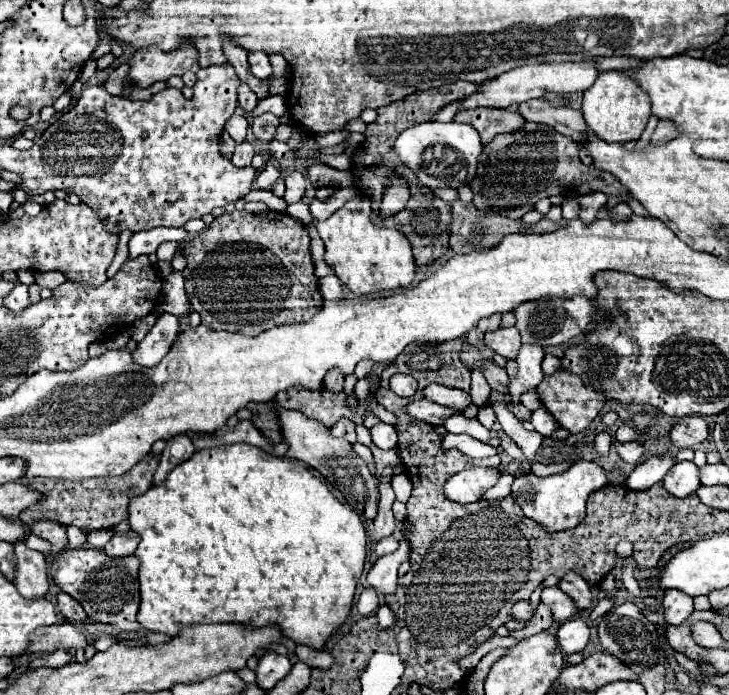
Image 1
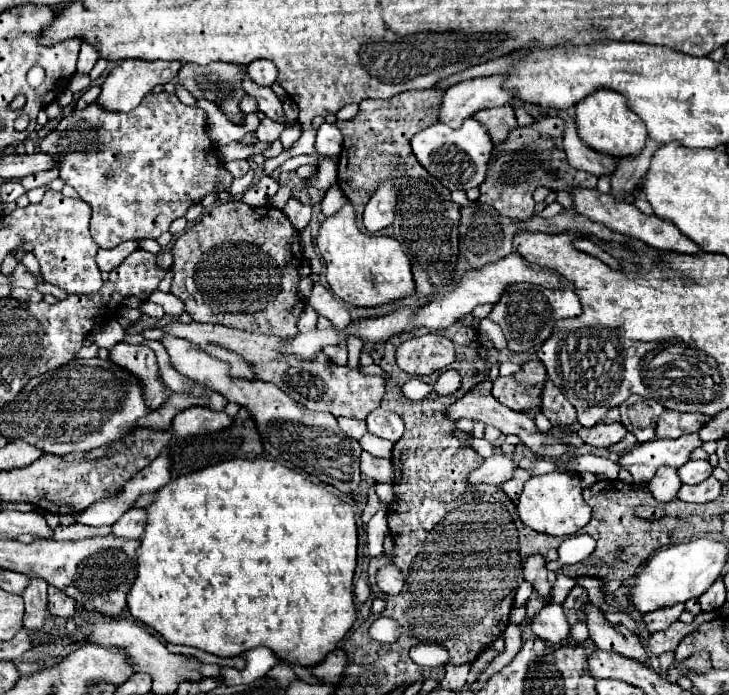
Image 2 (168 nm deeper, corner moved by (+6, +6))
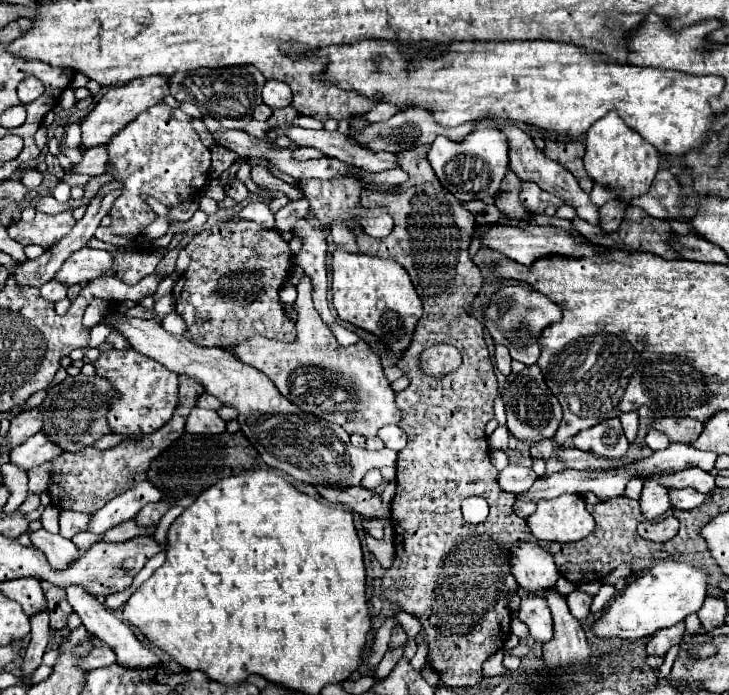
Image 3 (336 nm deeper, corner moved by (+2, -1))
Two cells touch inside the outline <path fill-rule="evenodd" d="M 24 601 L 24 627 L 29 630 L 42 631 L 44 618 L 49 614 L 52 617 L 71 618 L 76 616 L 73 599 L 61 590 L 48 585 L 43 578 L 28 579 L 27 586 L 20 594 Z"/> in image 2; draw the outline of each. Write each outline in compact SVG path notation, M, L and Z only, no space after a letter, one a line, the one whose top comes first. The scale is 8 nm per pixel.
M43 578L28 579L27 586L20 594L24 601L24 627L42 631L48 611L48 582Z
M48 585L48 611L47 614L52 617L71 618L76 616L76 602L67 597L67 594L61 590Z

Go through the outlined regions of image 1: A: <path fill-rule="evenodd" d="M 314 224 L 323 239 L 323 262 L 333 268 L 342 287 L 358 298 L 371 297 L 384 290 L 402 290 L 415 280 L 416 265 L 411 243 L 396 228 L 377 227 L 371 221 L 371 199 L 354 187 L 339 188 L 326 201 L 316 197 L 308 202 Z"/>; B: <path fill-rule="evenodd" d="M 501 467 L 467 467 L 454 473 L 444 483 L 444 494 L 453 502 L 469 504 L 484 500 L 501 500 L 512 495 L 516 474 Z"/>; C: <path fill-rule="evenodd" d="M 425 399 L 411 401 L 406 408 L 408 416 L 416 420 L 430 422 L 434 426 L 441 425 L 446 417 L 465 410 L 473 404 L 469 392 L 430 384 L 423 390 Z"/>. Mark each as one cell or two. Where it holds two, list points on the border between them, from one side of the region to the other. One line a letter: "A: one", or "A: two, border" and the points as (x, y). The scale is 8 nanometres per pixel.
A: two, border (359, 194), (349, 199), (328, 217), (315, 222)
B: two, border (503, 470), (498, 479), (484, 493), (483, 498)
C: two, border (425, 399), (443, 406), (453, 407), (459, 411)

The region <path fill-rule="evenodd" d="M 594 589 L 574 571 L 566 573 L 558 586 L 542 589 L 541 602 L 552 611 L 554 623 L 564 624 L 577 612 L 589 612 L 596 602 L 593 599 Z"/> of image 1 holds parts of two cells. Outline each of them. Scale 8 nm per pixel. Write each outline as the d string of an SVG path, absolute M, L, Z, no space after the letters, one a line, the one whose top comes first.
M574 571L566 573L566 576L560 579L558 588L570 596L579 611L587 613L595 605L596 597L593 599L591 594L594 589Z
M558 586L543 587L540 599L544 605L551 609L554 623L557 622L560 625L567 622L567 620L571 620L577 612L580 612L570 596L561 591Z

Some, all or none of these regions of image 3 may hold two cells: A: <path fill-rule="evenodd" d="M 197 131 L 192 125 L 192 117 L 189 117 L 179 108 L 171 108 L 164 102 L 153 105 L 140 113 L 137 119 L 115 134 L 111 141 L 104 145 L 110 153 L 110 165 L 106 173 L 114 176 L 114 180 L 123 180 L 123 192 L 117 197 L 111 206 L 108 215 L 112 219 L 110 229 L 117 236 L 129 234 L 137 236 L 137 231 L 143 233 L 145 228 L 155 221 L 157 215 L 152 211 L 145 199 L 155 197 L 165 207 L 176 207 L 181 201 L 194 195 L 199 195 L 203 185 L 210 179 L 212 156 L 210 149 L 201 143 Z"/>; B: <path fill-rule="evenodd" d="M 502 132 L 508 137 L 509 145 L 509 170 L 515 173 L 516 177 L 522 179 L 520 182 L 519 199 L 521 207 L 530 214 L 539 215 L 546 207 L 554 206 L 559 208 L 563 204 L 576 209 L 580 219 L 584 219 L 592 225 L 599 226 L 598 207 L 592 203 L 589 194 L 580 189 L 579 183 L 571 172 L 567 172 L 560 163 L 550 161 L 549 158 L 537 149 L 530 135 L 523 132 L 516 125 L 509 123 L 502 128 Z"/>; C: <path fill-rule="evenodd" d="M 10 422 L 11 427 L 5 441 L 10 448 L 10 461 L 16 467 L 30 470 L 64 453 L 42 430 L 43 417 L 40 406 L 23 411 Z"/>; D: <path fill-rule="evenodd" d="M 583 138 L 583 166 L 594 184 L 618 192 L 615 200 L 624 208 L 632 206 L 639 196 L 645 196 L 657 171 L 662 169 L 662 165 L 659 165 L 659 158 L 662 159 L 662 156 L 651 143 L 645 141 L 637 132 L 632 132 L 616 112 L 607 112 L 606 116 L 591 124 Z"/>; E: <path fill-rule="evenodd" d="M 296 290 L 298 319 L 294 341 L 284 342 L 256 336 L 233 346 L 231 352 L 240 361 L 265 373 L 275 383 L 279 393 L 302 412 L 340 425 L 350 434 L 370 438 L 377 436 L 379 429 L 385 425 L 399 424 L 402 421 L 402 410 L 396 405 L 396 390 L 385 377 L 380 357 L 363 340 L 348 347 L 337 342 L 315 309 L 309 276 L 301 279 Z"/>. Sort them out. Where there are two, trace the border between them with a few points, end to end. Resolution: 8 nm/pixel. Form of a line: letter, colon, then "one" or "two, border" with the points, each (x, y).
A: one
B: two, border (522, 181), (530, 180), (535, 182), (544, 190), (555, 194), (564, 203)
C: two, border (42, 430), (39, 430), (10, 449)
D: one
E: one

